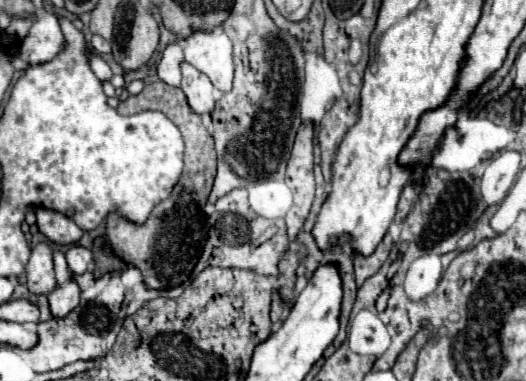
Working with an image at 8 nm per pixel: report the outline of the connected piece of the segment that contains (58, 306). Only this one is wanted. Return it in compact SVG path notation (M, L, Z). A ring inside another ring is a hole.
M70 280L64 286L58 286L56 290L52 290L48 294L48 302L50 302L50 312L54 318L64 318L68 316L80 302L80 288L74 280Z

